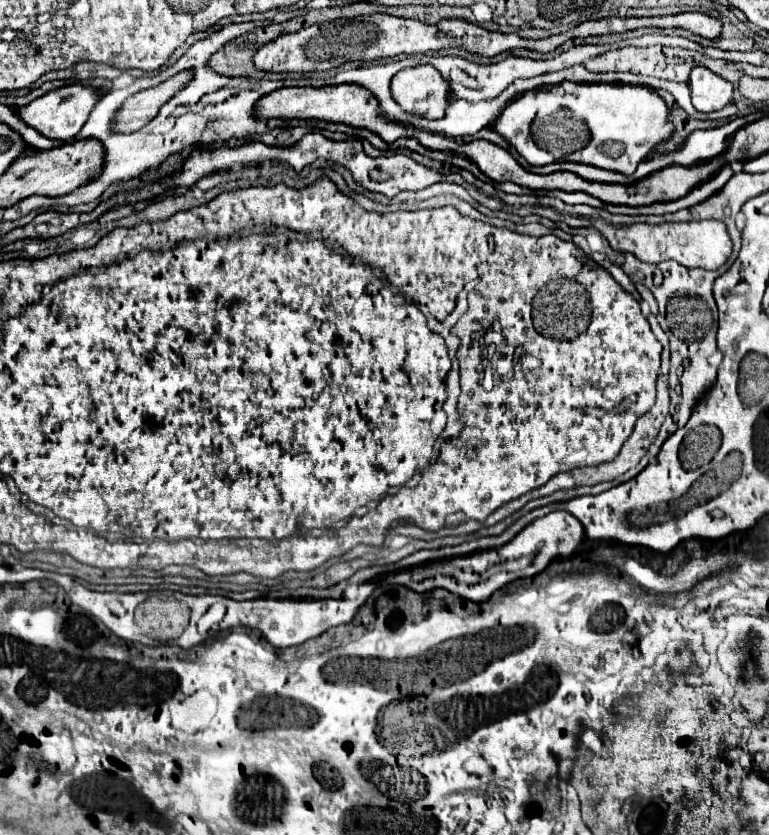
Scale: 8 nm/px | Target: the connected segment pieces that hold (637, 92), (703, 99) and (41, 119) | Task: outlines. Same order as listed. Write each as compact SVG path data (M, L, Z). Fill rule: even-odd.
M560 82L556 86L542 86L538 90L530 90L516 98L498 118L494 130L502 134L532 166L544 166L554 162L554 154L550 150L542 150L538 142L534 142L534 134L530 134L534 122L538 118L546 118L546 114L554 114L554 110L574 110L586 126L590 126L590 134L594 134L594 146L590 150L582 150L582 162L598 168L606 168L620 174L634 174L636 166L646 160L650 152L662 142L666 142L674 132L674 122L670 116L668 104L658 96L656 90L646 86L630 86L630 84L574 84ZM620 142L624 144L624 154L610 156L604 154L604 144Z
M702 66L692 70L688 86L692 90L692 104L700 112L722 110L732 102L732 84Z
M68 84L68 86L62 86L58 90L52 90L44 96L40 96L40 98L36 98L34 102L30 102L26 106L16 108L14 112L18 114L18 118L26 126L38 130L42 136L52 138L52 140L68 142L80 132L82 124L86 122L90 110L94 108L94 102L98 102L98 98L100 98L100 94L94 88L86 88L82 84Z

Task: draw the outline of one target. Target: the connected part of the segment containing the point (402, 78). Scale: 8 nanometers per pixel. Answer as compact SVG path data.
M416 66L392 78L394 100L424 118L444 118L450 104L450 86L434 66Z

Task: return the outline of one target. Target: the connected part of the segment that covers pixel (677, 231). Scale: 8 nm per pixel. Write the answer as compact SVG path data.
M598 220L594 224L602 232L602 236L610 242L610 246L618 252L630 252L642 262L658 264L664 260L676 260L678 264L686 268L706 268L716 270L720 268L730 252L732 252L732 240L726 232L724 222L718 220L700 220L700 222L670 222L670 224L630 224L630 226L610 226Z

